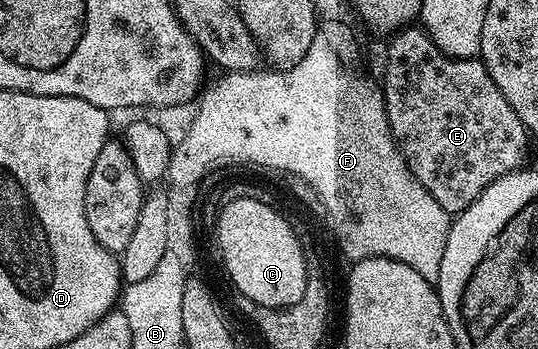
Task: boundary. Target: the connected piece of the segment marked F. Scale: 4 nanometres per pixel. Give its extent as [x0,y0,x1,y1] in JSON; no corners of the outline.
[166,34,452,282]

